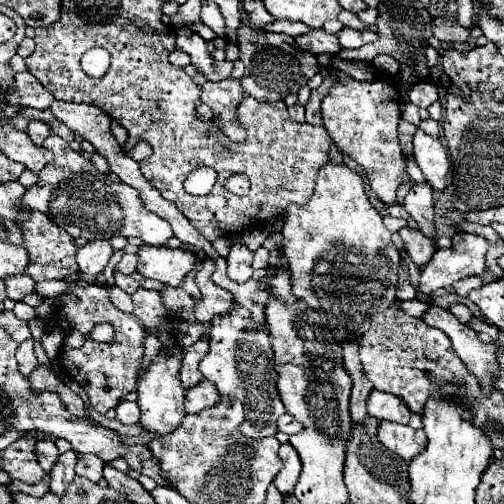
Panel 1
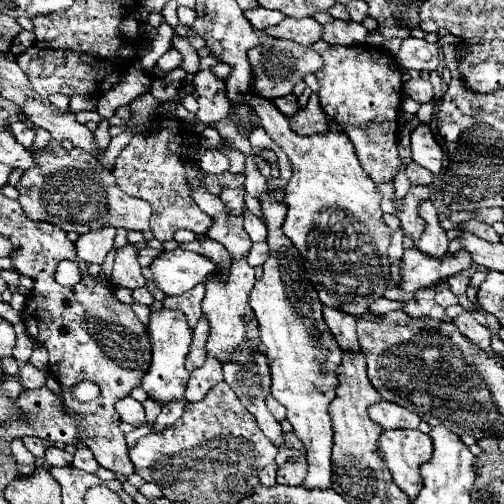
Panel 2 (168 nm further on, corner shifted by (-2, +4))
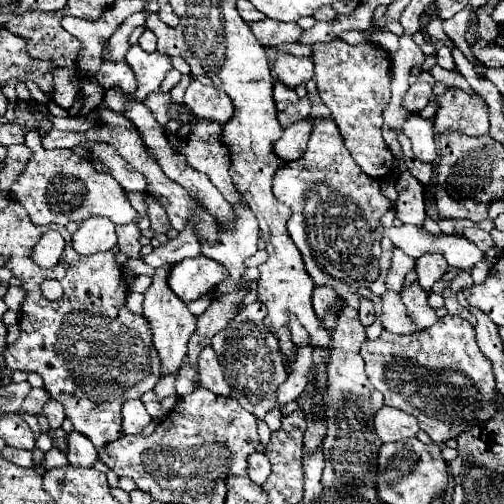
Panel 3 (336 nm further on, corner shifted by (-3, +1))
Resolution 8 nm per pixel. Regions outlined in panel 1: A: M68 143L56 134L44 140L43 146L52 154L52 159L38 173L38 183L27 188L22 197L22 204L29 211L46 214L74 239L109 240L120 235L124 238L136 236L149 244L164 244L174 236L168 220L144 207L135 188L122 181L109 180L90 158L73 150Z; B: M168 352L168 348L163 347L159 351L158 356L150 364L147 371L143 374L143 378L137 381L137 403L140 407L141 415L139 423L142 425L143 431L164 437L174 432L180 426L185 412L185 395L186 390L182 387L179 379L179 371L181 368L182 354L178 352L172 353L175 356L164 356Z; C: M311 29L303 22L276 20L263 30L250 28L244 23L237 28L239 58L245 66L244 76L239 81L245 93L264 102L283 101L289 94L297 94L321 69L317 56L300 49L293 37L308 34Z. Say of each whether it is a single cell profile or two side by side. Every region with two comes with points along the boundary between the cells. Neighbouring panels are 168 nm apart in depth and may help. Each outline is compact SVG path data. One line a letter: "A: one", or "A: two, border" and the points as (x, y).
A: one
B: one
C: two, border (262, 30), (280, 32), (291, 38)

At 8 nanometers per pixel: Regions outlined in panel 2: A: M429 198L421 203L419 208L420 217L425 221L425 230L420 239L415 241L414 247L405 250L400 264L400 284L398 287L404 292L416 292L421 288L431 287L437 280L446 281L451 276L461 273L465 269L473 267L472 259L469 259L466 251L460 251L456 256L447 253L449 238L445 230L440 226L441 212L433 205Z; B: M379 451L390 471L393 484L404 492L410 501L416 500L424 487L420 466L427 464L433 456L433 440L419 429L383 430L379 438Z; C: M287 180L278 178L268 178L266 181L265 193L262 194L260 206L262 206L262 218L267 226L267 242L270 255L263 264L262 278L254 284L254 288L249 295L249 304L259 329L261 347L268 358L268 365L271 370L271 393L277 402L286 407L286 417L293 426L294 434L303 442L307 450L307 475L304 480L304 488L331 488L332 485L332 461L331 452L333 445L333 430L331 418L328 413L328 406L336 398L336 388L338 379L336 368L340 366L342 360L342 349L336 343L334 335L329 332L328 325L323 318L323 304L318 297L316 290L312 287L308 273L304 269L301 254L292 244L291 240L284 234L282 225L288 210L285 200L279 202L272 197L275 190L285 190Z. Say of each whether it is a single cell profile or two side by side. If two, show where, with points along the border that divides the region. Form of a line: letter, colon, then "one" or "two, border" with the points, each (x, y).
A: two, border (415, 246), (419, 251), (436, 258), (442, 258), (446, 252)
B: one
C: one

